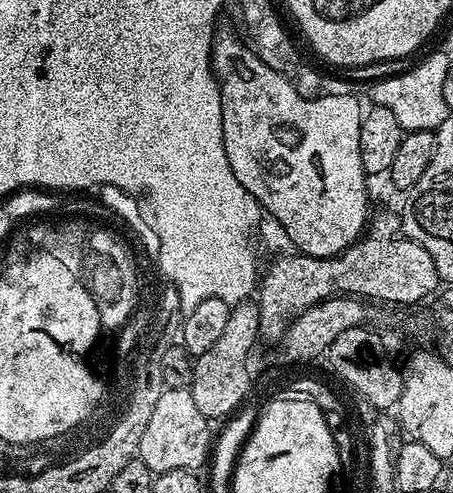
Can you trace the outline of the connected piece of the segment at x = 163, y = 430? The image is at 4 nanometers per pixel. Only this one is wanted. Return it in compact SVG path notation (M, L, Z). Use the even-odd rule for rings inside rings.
M186 387L184 389L166 389L163 391L163 395L159 395L159 399L155 406L155 412L151 414L151 420L147 422L147 428L143 430L143 439L139 439L139 447L137 448L136 456L140 457L143 463L147 463L147 467L154 473L166 473L167 471L183 471L188 469L190 471L200 470L200 465L203 466L210 460L211 457L211 446L214 444L215 433L214 430L209 430L209 425L211 425L210 418L207 418L203 415L203 411L199 411L199 407L195 404L195 399L193 398L192 388Z

